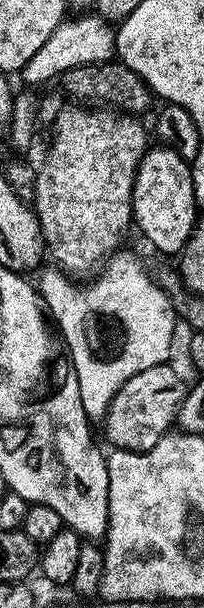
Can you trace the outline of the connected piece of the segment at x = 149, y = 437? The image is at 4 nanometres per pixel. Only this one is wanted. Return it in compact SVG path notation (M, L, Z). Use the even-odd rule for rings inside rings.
M166 362L151 366L151 370L143 370L143 374L135 374L135 378L127 378L127 382L119 386L119 394L111 398L103 421L105 436L113 443L114 449L126 448L129 452L146 452L174 427L187 384L181 381L180 374L171 365L172 363Z

